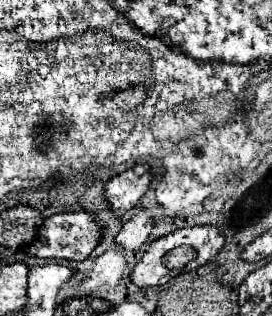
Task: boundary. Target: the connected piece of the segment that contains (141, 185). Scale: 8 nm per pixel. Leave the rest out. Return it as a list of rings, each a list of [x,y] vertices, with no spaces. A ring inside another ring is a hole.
[[[135,165],[105,185],[105,197],[113,211],[121,211],[121,217],[125,211],[131,211],[141,197],[147,193],[151,185],[151,167],[149,165]]]

